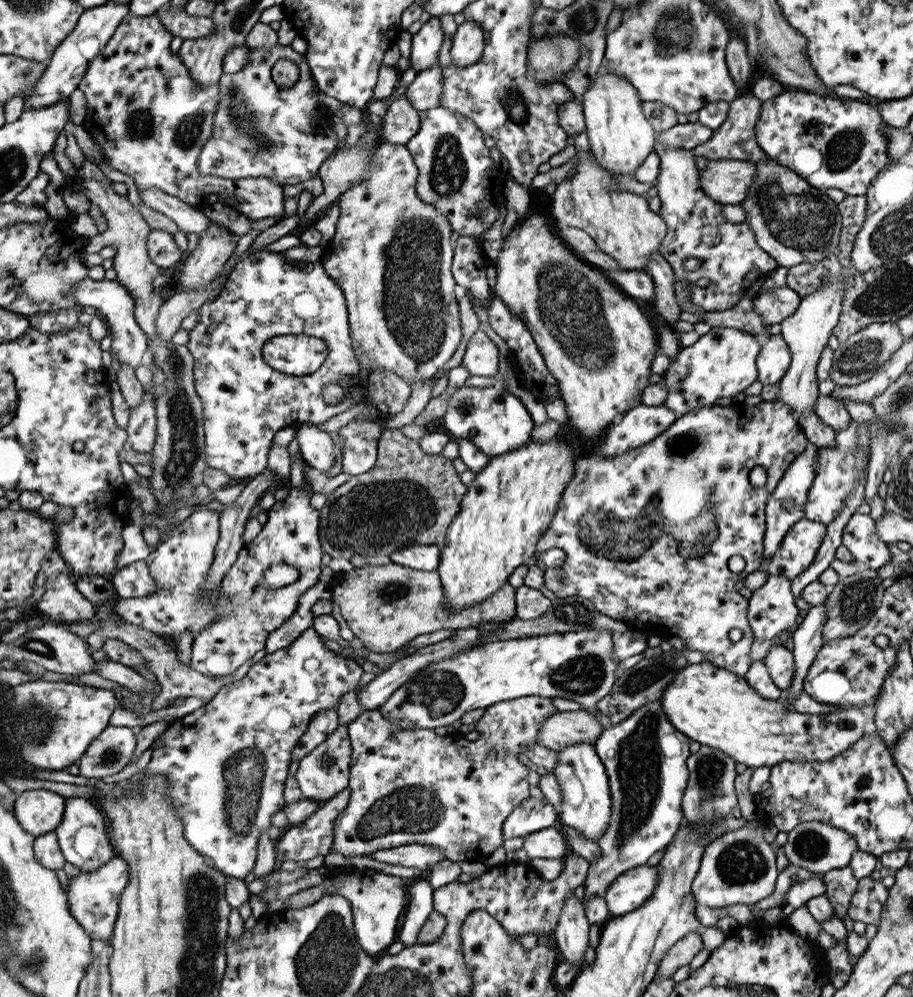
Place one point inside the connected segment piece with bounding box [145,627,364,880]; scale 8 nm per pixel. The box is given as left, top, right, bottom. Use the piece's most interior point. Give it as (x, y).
(227, 761)

